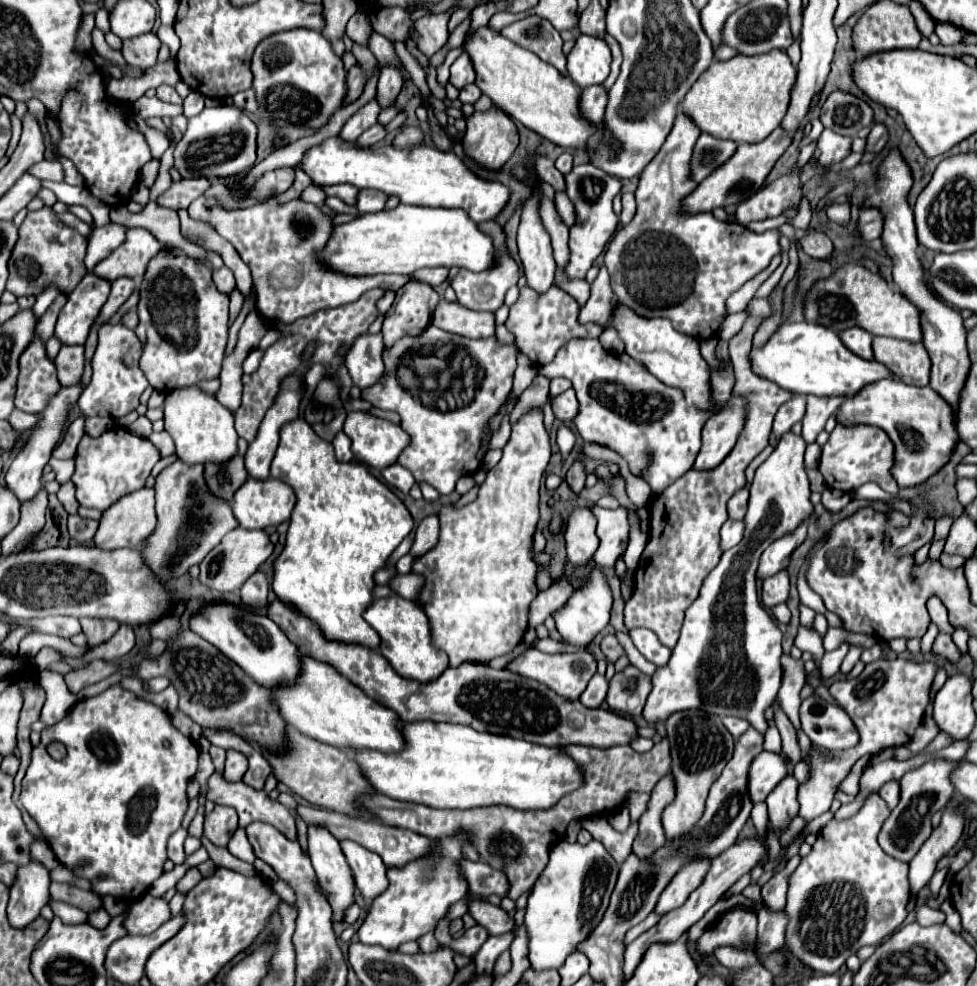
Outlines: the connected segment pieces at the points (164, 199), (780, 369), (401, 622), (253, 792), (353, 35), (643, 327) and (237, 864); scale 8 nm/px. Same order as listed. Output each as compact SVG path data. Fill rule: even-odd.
M206 176L202 178L180 178L170 184L166 192L162 192L156 198L158 206L170 208L170 210L182 210L188 208L192 200L202 196L210 188L210 180Z
M784 322L764 348L752 348L754 370L762 378L770 378L778 386L792 394L814 396L856 396L862 388L882 380L894 378L894 374L878 360L864 360L852 354L838 334L826 326L814 322Z
M400 596L380 598L380 600L374 600L362 616L380 636L378 652L392 664L392 668L400 676L406 676L418 682L430 682L436 676L440 676L442 670L448 668L446 654L436 650L430 642L430 626L428 626L426 614L422 614L422 608L414 606L414 602L404 600Z
M216 772L210 776L208 786L210 786L208 800L236 808L242 828L260 820L260 822L266 822L266 824L274 826L276 830L280 830L286 838L298 840L294 814L280 802L270 800L264 790L250 788L244 782L234 782L234 784L226 782Z
M358 12L350 18L348 22L348 28L346 28L346 34L348 38L354 42L354 44L360 44L364 48L368 48L368 42L370 42L370 36L374 34L372 30L372 24L368 22L368 16L364 12Z
M620 302L612 304L610 324L612 328L616 328L620 340L624 342L624 352L636 362L644 364L652 376L656 376L664 384L682 388L686 398L696 408L714 408L710 400L710 370L704 358L700 356L700 346L696 338L676 332L668 318L644 318Z
M204 836L201 839L202 845L206 848L210 859L217 867L230 868L236 870L245 876L255 876L257 872L252 864L244 862L230 854L228 849L214 846Z

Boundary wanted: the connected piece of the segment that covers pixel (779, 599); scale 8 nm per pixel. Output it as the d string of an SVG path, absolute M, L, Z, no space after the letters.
M780 570L778 574L764 580L764 584L762 584L762 604L770 610L776 604L786 602L788 590L790 590L788 574L786 574L786 570Z

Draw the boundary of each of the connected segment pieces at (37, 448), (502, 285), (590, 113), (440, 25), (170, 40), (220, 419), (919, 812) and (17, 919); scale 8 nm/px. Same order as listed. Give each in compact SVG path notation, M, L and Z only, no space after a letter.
M70 386L70 388L60 388L60 392L50 400L50 408L46 408L40 416L42 420L32 428L32 434L28 436L26 444L22 446L22 450L16 454L12 466L6 472L6 486L8 490L12 490L16 494L16 498L20 500L20 504L34 500L34 496L42 490L42 470L50 460L52 448L56 446L60 434L62 434L62 426L68 418L68 410L76 404L78 396L82 392L82 386Z
M482 222L480 224L482 230L486 230L486 234L490 234L494 238L494 244L498 246L498 262L494 264L494 268L484 270L484 272L470 272L470 270L460 270L458 276L450 282L450 286L456 292L456 298L462 306L470 308L470 310L488 310L488 312L496 312L502 302L504 302L504 294L510 286L516 286L518 278L520 278L520 268L518 264L506 254L504 250L504 232L496 222Z
M590 86L582 90L582 114L586 114L586 120L600 124L604 120L608 104L608 90L604 86Z
M452 10L442 12L442 14L430 14L418 20L418 26L414 26L416 30L416 48L424 54L424 56L432 56L436 54L446 42L448 42L448 18L450 18Z
M161 24L158 28L157 35L161 43L169 47L171 55L175 59L180 48L180 40L177 37L173 26L164 26Z
M184 386L168 392L164 400L164 422L166 432L174 438L178 458L186 464L226 462L226 458L238 454L238 434L234 428L232 412L222 406L214 394L204 392L200 386Z
M932 760L922 768L902 776L900 802L890 812L878 834L878 844L886 854L902 862L910 862L918 854L922 844L932 834L932 816L938 810L942 810L954 794L954 786L950 786L950 770L954 770L954 764L956 762L948 762L948 760Z
M30 862L30 866L18 868L18 882L10 888L8 920L14 928L22 930L32 924L40 910L52 900L50 896L50 872L42 864Z

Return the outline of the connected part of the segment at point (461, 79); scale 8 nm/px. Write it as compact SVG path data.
M464 52L464 54L460 54L456 60L454 60L454 64L450 66L450 82L460 90L462 86L466 86L466 84L472 84L474 80L476 80L476 72L474 72L474 66L472 66L472 60L470 60L470 56Z

